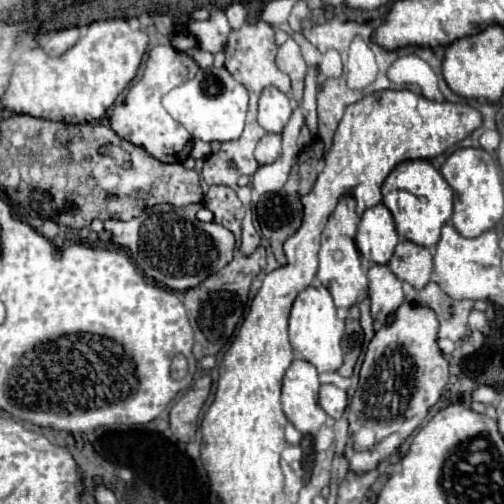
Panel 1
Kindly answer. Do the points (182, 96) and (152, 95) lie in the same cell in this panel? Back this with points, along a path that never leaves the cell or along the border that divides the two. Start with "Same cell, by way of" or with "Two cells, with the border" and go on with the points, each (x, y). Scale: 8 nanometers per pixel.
Two cells, with the border (193, 139), (188, 130), (179, 122), (176, 122), (166, 109), (163, 109), (162, 100), (170, 90), (192, 79), (199, 69)

